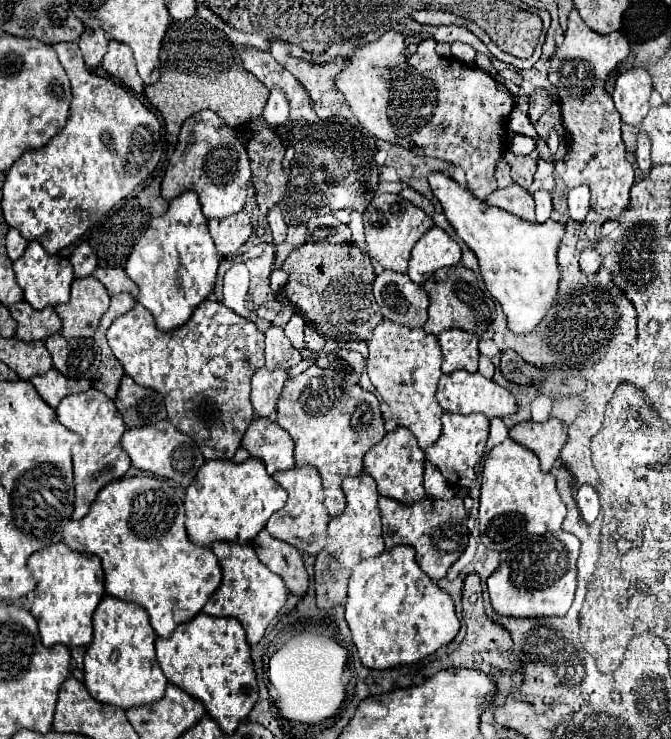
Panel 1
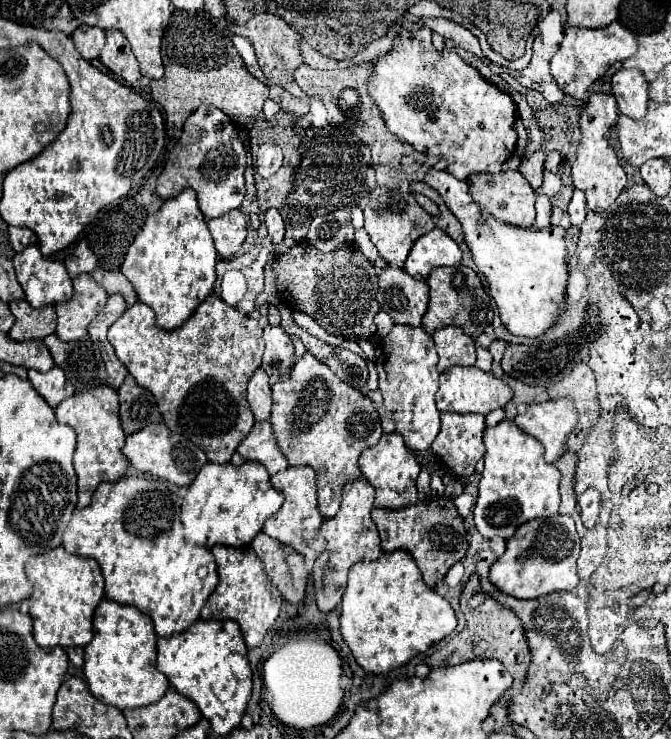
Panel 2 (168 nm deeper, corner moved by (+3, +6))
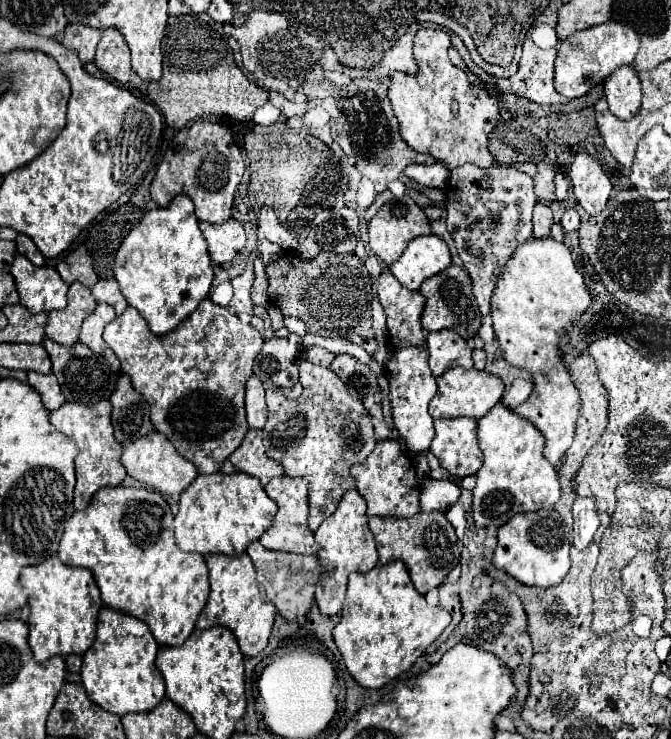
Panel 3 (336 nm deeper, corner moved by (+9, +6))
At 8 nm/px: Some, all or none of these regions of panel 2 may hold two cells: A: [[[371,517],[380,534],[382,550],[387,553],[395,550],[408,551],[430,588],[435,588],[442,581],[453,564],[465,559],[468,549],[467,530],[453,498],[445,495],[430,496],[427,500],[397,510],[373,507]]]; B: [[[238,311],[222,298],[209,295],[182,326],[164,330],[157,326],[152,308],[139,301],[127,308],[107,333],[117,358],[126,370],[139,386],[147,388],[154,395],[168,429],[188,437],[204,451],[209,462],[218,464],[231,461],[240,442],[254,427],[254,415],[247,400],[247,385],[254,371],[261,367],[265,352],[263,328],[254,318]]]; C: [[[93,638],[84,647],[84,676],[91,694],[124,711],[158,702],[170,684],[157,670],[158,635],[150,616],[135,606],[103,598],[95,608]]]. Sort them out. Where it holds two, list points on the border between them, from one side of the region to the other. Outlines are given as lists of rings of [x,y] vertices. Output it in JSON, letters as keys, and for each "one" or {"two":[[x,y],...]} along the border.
{"A":"one","B":"one","C":"one"}

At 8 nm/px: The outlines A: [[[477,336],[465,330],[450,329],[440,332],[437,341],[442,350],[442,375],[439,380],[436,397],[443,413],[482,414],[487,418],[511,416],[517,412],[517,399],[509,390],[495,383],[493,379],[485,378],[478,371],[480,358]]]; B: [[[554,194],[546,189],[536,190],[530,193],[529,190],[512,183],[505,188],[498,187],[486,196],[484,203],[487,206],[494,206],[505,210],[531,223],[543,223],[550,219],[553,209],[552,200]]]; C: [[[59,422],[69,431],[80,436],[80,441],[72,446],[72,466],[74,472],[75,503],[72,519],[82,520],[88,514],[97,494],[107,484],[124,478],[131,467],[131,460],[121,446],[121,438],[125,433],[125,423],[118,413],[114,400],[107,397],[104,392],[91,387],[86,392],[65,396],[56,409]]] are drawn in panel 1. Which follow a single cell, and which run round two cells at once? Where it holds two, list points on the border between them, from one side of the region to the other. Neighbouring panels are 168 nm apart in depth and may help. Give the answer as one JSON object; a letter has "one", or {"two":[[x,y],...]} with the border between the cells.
{"A":{"two":[[477,371],[470,372],[460,368],[442,375]]},"B":{"two":[[532,193],[534,208],[536,222]]},"C":"one"}

